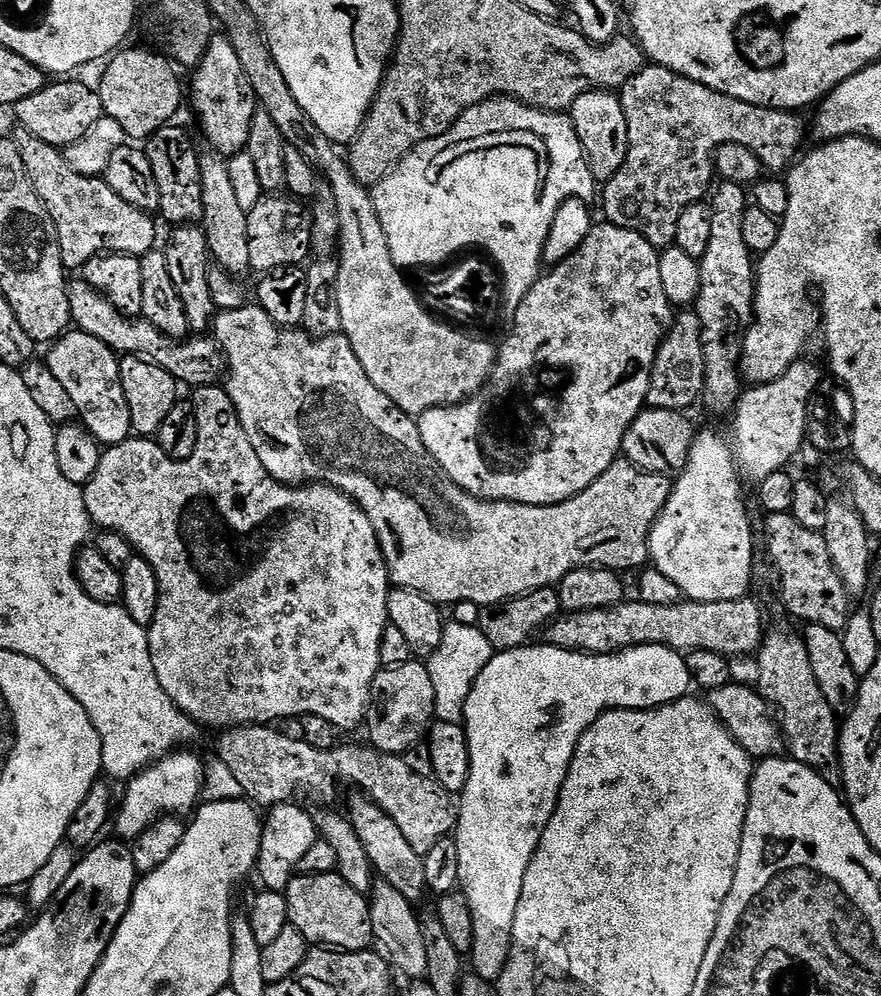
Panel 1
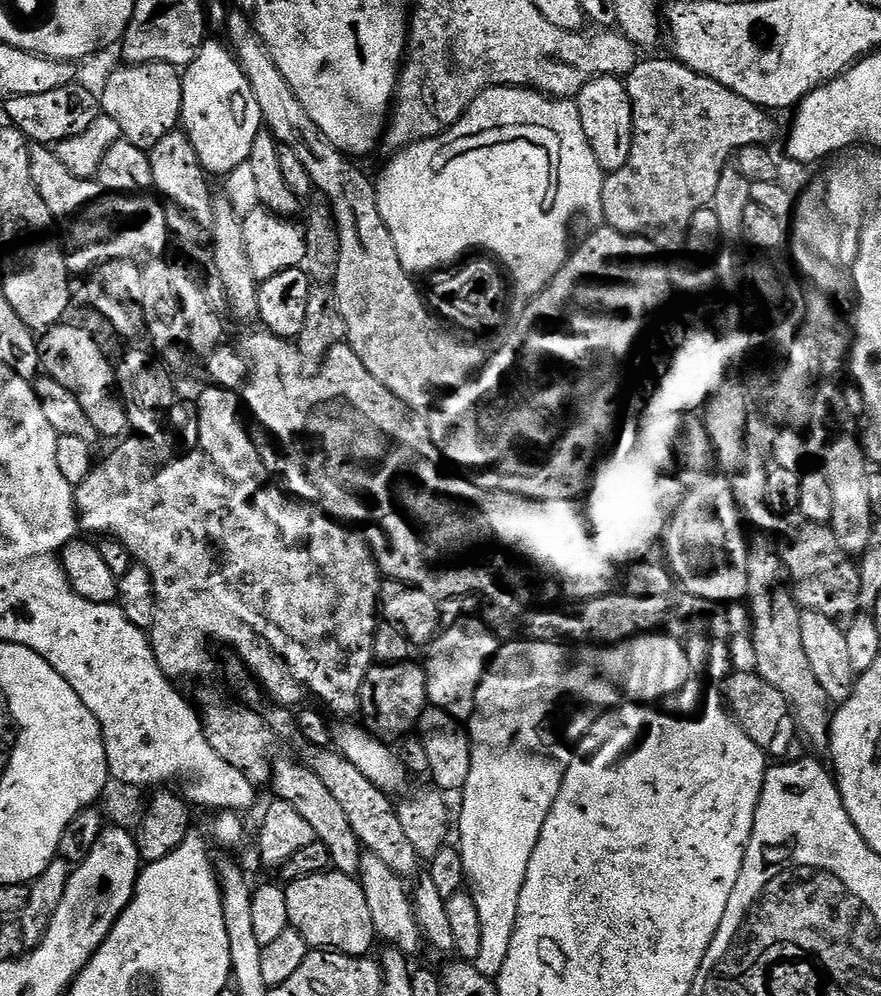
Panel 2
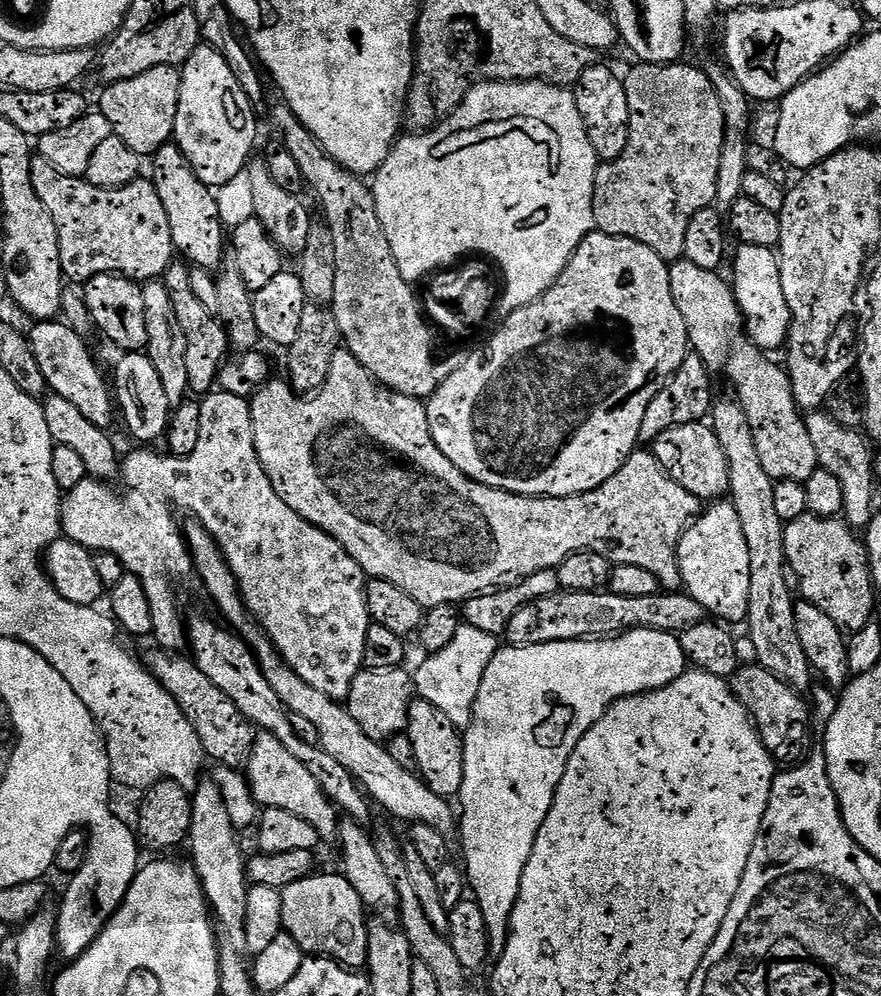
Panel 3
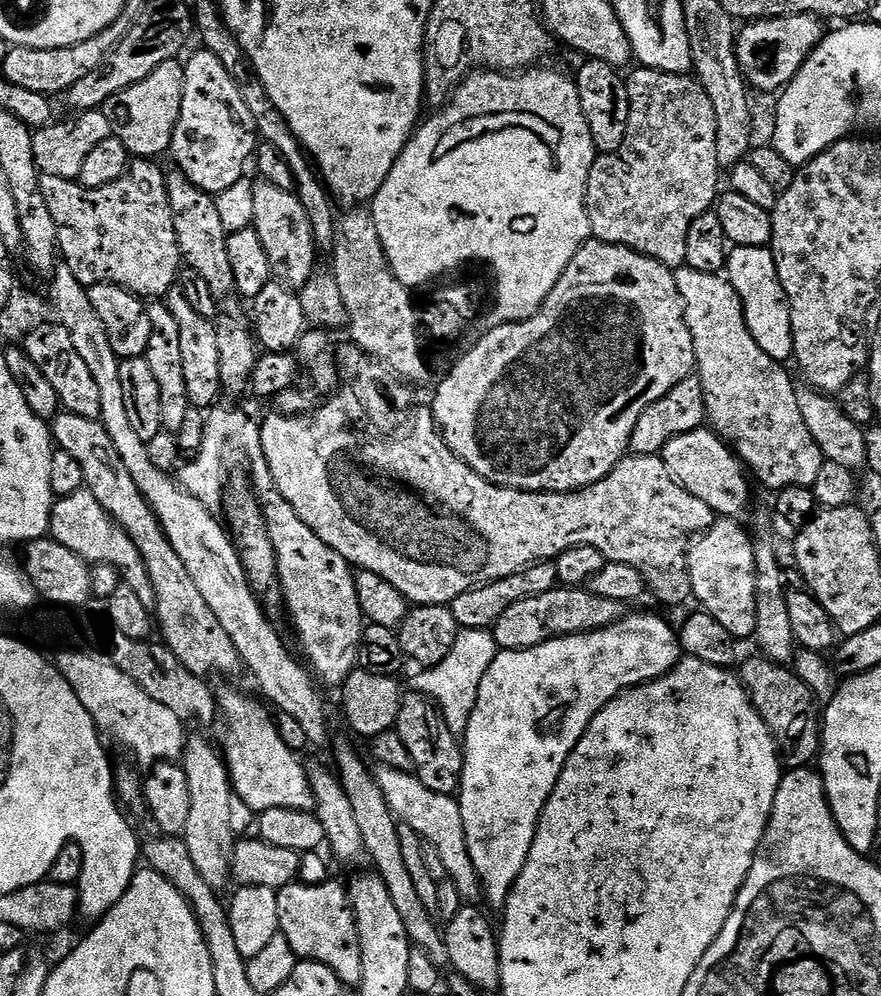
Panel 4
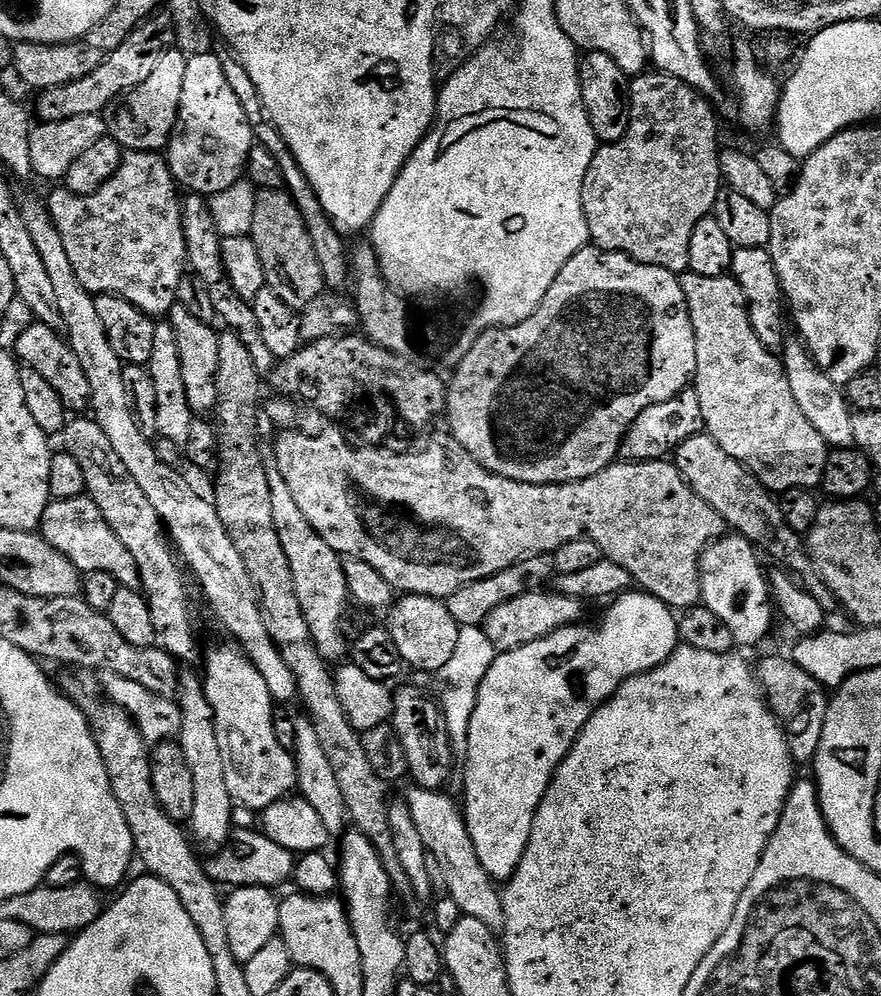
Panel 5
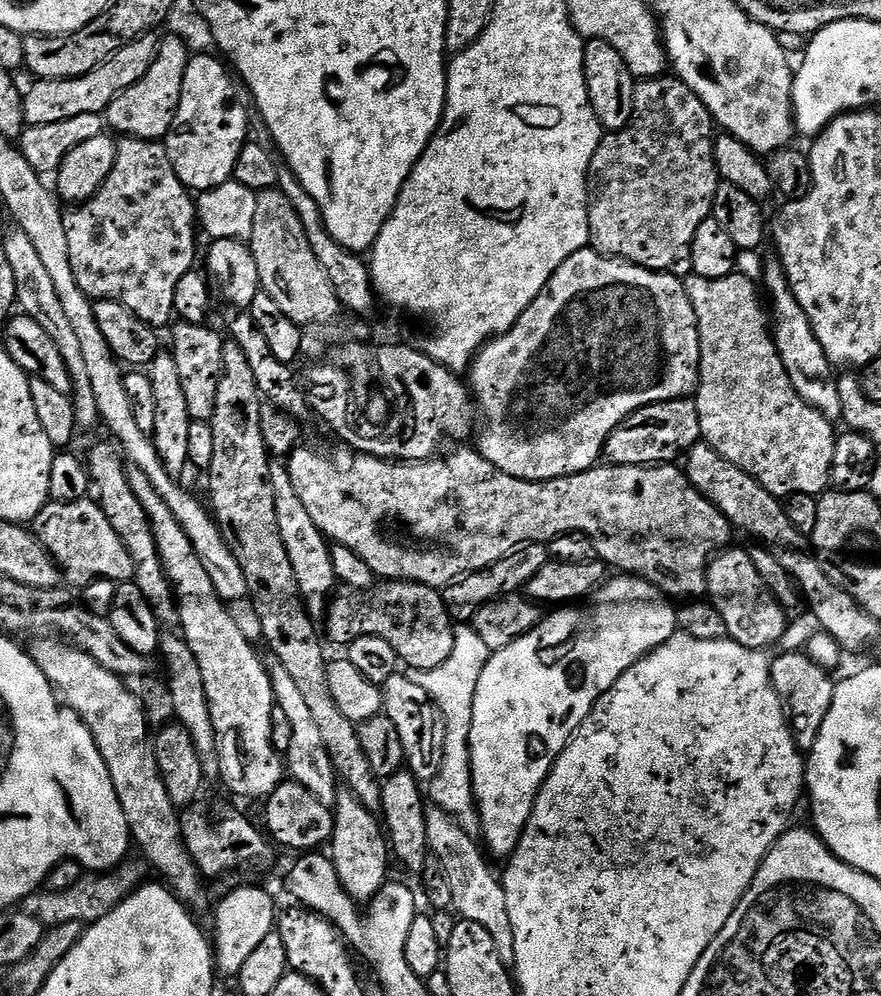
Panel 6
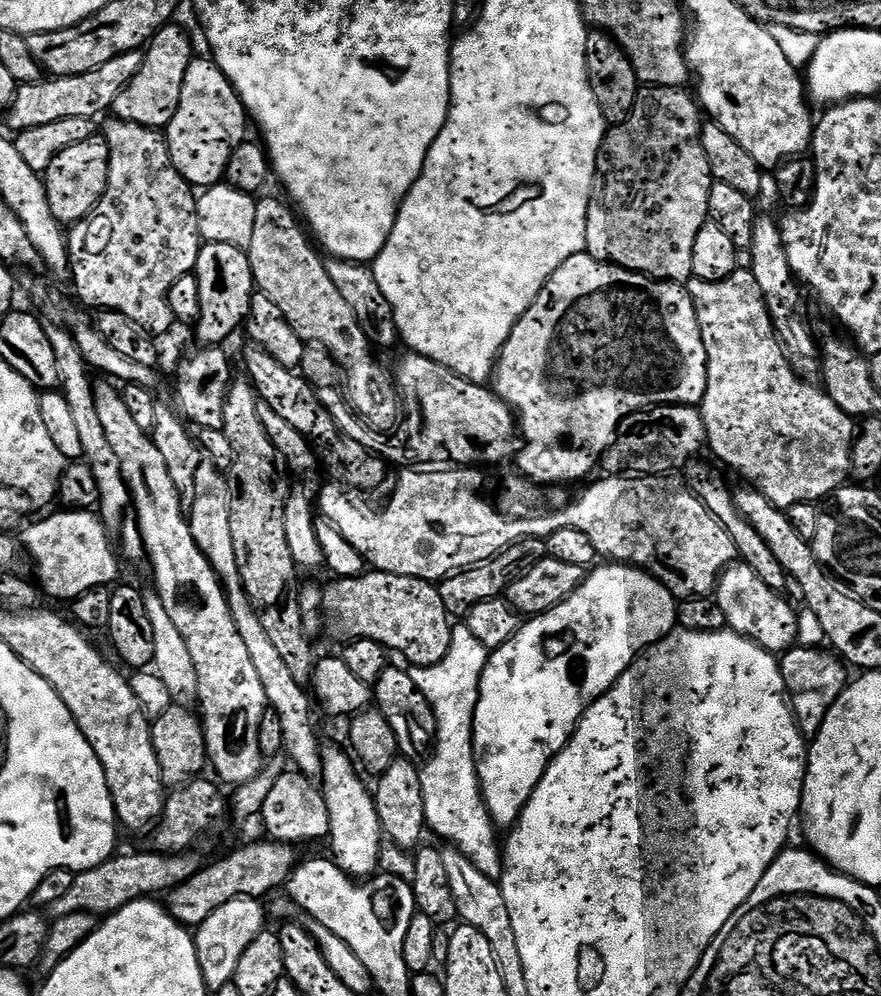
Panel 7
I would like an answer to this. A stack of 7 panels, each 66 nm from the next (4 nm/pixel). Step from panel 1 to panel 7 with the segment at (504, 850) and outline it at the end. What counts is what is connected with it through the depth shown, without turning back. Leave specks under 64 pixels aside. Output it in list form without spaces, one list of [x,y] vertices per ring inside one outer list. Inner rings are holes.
[[[604,562],[593,567],[585,575],[584,581],[578,586],[578,590],[574,590],[574,594],[570,594],[570,598],[566,598],[561,604],[554,606],[554,610],[546,610],[541,616],[525,619],[521,623],[518,634],[514,634],[514,638],[510,638],[510,642],[506,642],[489,655],[488,665],[484,667],[484,673],[480,679],[480,697],[474,714],[472,745],[476,755],[480,793],[484,796],[484,804],[488,807],[488,812],[492,816],[492,821],[496,823],[497,829],[510,830],[516,825],[526,802],[530,802],[530,794],[534,794],[542,774],[546,774],[553,758],[567,746],[568,739],[572,737],[577,724],[584,716],[584,711],[598,697],[606,694],[616,685],[618,678],[622,678],[624,671],[635,662],[637,656],[647,652],[653,644],[658,643],[663,636],[667,636],[669,632],[677,627],[677,605],[678,601],[676,597],[670,594],[670,590],[666,590],[666,586],[662,586],[662,582],[658,582],[648,575],[643,568],[615,562]]]

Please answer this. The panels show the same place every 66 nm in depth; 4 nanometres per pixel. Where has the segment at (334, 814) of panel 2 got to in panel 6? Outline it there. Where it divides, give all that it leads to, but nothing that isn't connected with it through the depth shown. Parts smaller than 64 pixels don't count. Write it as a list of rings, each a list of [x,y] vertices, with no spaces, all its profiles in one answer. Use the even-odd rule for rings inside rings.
[[[129,467],[128,481],[152,523],[154,542],[176,598],[176,619],[182,639],[190,646],[194,658],[198,658],[202,670],[206,702],[210,702],[210,722],[214,724],[219,779],[234,795],[263,801],[286,779],[285,761],[270,742],[270,714],[276,699],[269,665],[260,661],[259,654],[252,649],[253,641],[238,630],[229,605],[214,590],[214,582],[210,582],[210,574],[206,574],[206,566],[202,566],[186,530],[170,514],[170,506],[156,493],[150,478],[141,468]]]

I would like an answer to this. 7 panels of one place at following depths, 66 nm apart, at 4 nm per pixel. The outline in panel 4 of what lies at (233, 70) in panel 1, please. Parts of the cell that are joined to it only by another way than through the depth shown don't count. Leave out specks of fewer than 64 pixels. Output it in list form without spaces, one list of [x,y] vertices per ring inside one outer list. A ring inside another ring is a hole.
[[[199,50],[193,54],[184,64],[184,89],[182,90],[182,114],[178,114],[178,126],[172,135],[170,156],[176,159],[175,167],[198,190],[219,194],[222,190],[230,190],[234,182],[245,179],[244,167],[249,167],[254,153],[258,147],[256,135],[256,123],[247,108],[246,102],[242,102],[242,94],[238,94],[238,86],[234,86],[234,78],[226,74],[226,66],[214,58],[207,50]]]

